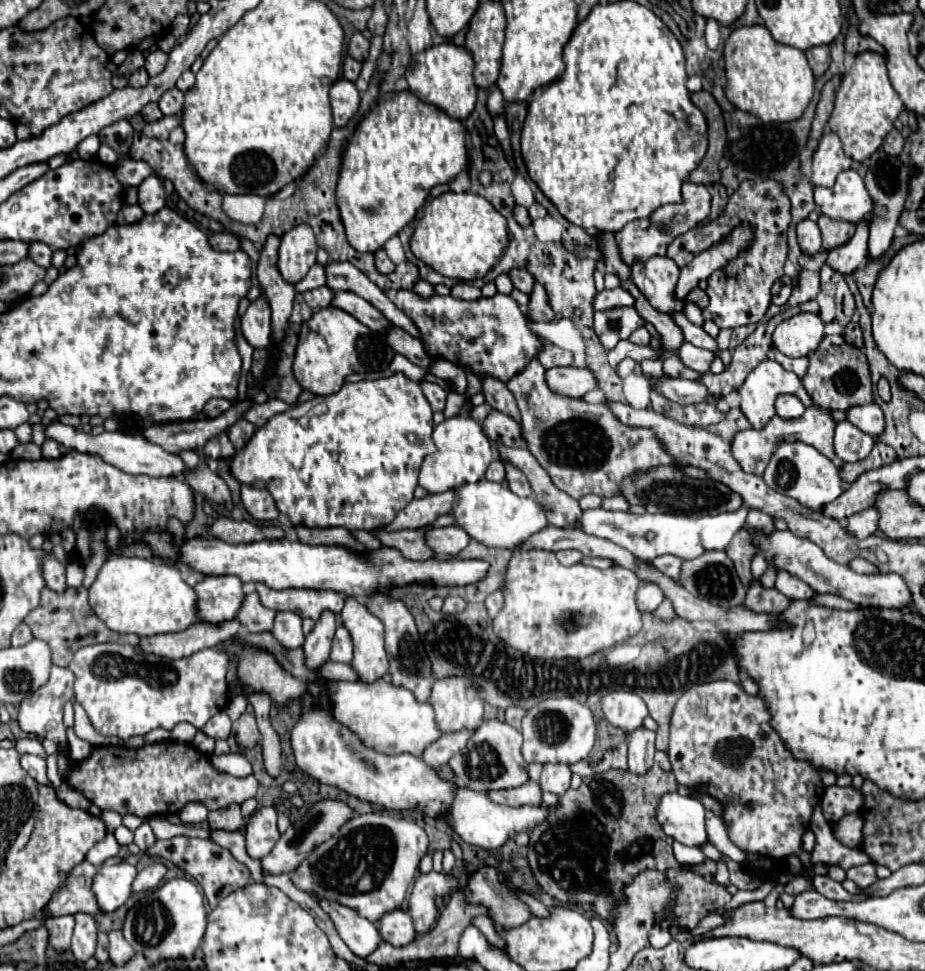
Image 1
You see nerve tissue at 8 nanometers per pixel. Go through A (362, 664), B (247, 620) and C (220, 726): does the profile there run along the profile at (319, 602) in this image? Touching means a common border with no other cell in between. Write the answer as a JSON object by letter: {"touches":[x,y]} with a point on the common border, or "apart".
{"A":{"touches":[343,605]},"B":{"touches":[262,602]},"C":"apart"}

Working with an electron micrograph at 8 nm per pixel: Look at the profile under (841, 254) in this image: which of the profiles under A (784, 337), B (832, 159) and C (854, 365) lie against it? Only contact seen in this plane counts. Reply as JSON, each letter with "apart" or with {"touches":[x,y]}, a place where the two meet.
{"A":"apart","B":"apart","C":"apart"}

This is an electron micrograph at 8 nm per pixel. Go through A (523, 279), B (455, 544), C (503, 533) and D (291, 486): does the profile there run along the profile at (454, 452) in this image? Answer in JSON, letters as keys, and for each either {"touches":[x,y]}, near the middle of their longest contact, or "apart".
{"A":"apart","B":"apart","C":{"touches":[469,482]},"D":{"touches":[427,454]}}

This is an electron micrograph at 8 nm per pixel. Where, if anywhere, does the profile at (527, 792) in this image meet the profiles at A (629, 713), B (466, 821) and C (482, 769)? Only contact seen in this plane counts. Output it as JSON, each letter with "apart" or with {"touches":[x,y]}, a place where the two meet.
{"A":"apart","B":{"touches":[512,806]},"C":{"touches":[508,788]}}

